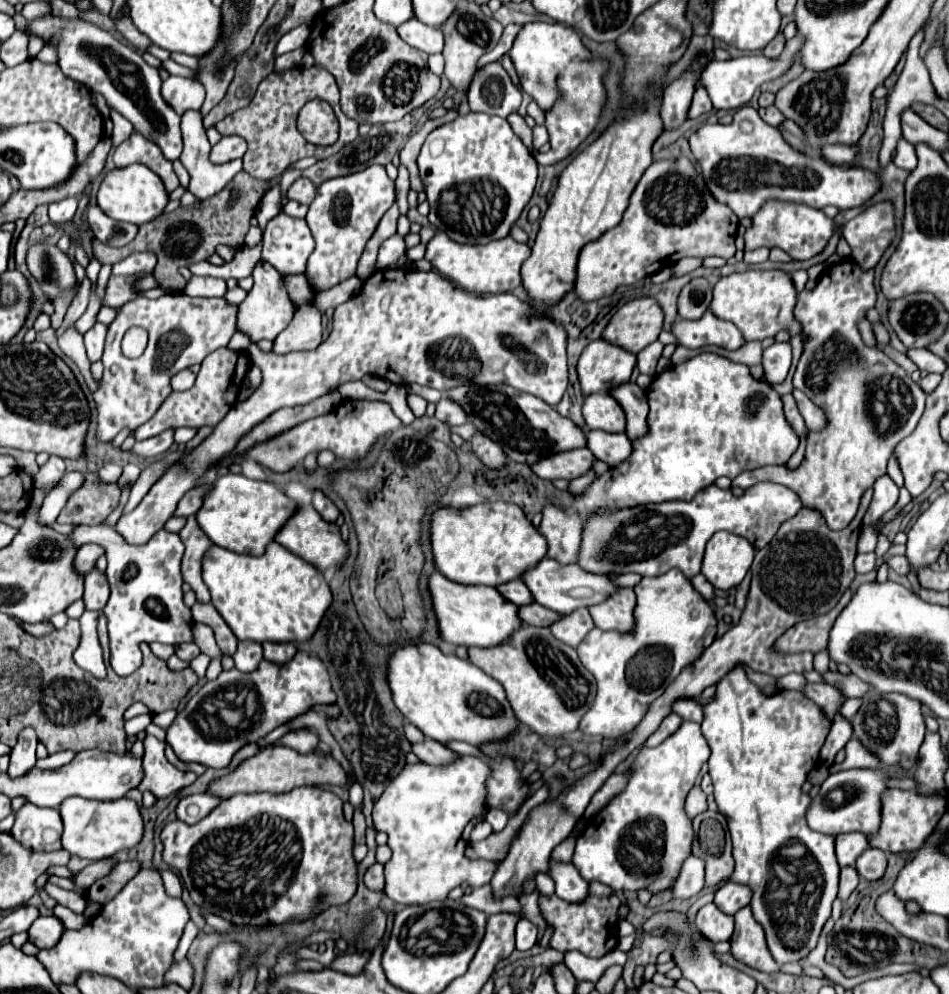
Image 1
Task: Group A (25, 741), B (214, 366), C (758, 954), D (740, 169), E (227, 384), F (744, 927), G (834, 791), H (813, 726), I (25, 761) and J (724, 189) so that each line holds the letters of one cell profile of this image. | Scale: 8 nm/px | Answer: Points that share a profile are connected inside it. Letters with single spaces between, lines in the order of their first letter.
A I
B E
C F
D J
G
H

